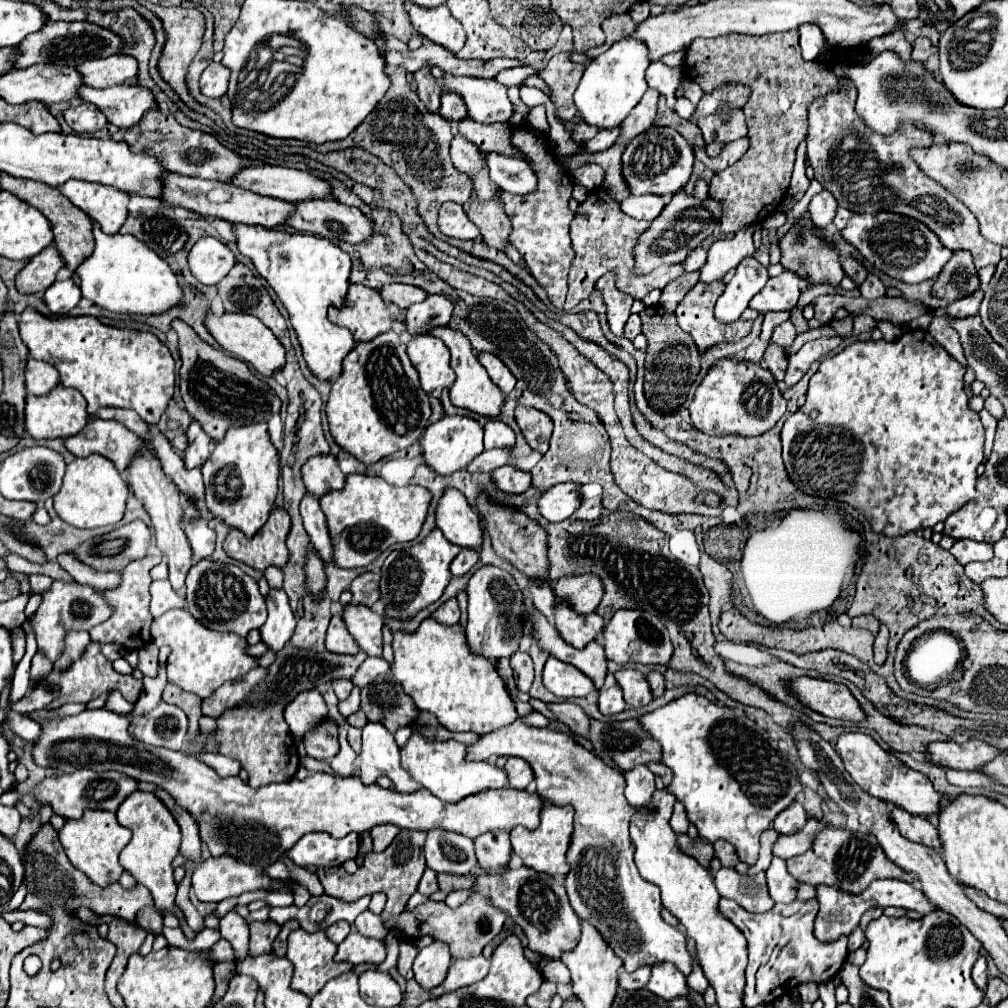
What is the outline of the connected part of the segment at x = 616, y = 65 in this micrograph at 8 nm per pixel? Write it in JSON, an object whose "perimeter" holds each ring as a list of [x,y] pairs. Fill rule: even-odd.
{"perimeter":[[[624,35],[622,39],[614,41],[608,51],[592,59],[574,93],[574,103],[582,119],[600,129],[612,129],[620,125],[648,89],[646,69],[650,63],[652,61],[648,59],[648,47],[644,45],[644,41],[632,35]]]}

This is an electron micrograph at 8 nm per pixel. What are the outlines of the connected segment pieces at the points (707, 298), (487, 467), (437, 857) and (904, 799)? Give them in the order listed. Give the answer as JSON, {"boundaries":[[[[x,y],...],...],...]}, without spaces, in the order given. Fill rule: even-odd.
{"boundaries":[[[[712,281],[712,283],[696,283],[694,289],[688,293],[688,297],[682,299],[682,303],[678,305],[676,309],[676,317],[678,317],[678,325],[688,331],[694,339],[694,343],[698,345],[700,353],[704,353],[708,347],[716,345],[716,343],[722,343],[722,341],[736,341],[740,337],[744,337],[750,327],[752,327],[752,321],[744,321],[744,319],[738,319],[734,321],[734,325],[720,325],[714,317],[714,305],[716,305],[716,299],[720,297],[720,293],[724,291],[726,283],[724,281]]],[[[508,447],[508,449],[490,449],[490,451],[480,453],[480,455],[478,455],[466,469],[468,469],[470,473],[474,473],[474,471],[492,473],[494,469],[506,465],[510,455],[512,455],[512,447]]],[[[430,831],[424,845],[426,865],[436,873],[466,875],[476,867],[474,841],[446,831]]],[[[842,733],[836,741],[836,751],[840,753],[846,771],[852,775],[852,779],[870,795],[880,797],[888,803],[894,803],[912,815],[936,815],[938,803],[942,801],[942,795],[934,791],[930,779],[910,767],[906,767],[896,755],[890,751],[884,751],[870,735],[864,733]]]]}

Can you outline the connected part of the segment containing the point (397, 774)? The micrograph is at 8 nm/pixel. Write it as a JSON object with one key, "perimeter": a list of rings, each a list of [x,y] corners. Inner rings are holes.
{"perimeter":[[[366,723],[362,727],[362,783],[374,783],[378,777],[386,775],[392,779],[394,787],[402,793],[420,789],[420,785],[400,767],[400,753],[394,735],[380,723]]]}

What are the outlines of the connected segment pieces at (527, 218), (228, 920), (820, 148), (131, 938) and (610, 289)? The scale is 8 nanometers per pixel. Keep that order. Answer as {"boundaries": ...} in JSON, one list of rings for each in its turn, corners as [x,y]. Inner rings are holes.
{"boundaries":[[[[528,125],[520,127],[518,131],[512,133],[512,143],[526,157],[534,161],[532,169],[538,175],[538,189],[528,195],[502,193],[506,215],[512,221],[512,241],[510,243],[524,257],[530,273],[548,291],[552,305],[560,311],[566,299],[566,277],[570,271],[570,263],[574,261],[574,249],[572,249],[572,239],[570,239],[570,221],[574,213],[568,209],[574,183],[572,183],[570,173],[564,167],[554,163],[550,145],[544,143],[542,135],[536,129]]],[[[234,909],[226,917],[220,919],[220,933],[224,939],[228,939],[232,943],[238,961],[248,955],[248,939],[250,939],[248,923]]],[[[848,83],[838,95],[820,97],[808,109],[808,159],[812,161],[816,179],[836,197],[838,205],[856,213],[892,211],[908,215],[926,223],[944,247],[952,251],[970,251],[976,269],[998,265],[1000,245],[994,245],[980,235],[976,215],[940,183],[926,177],[910,159],[908,151],[912,147],[930,147],[932,135],[914,129],[912,125],[902,125],[900,131],[888,137],[864,129],[862,119],[854,111],[854,101],[856,89]],[[850,135],[858,135],[858,145],[844,147],[842,141]]],[[[114,917],[108,925],[108,941],[112,941],[118,947],[118,951],[106,973],[106,993],[108,993],[108,999],[112,1001],[112,1005],[124,1007],[120,993],[116,991],[116,983],[124,973],[124,965],[128,963],[128,957],[140,949],[148,931],[142,927],[134,927],[130,921],[120,919],[120,917]]],[[[606,273],[604,277],[600,277],[600,281],[596,283],[596,287],[602,291],[602,297],[608,305],[608,323],[614,335],[622,335],[624,323],[630,317],[630,307],[632,307],[632,297],[628,297],[628,293],[620,293],[620,289],[616,289],[616,273]]]]}

